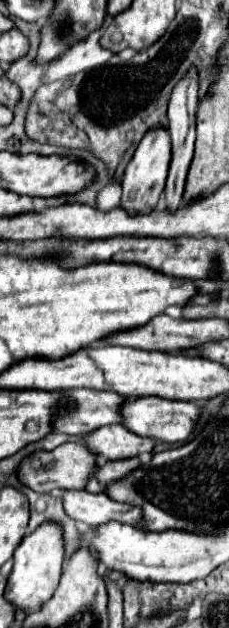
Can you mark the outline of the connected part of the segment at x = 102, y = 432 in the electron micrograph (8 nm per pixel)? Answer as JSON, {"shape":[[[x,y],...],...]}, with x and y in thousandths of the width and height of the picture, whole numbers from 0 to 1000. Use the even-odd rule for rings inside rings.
{"shape":[[[541,677],[437,680],[428,686],[367,693],[358,702],[393,718],[419,718],[419,725],[445,725],[454,731],[480,731],[480,734],[594,728],[611,721],[664,718],[664,712],[672,712],[664,699],[611,696],[576,686],[559,686]]]}

